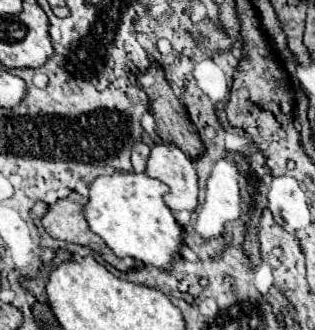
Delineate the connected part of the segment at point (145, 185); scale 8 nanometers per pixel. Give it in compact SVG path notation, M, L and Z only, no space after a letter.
M114 172L110 176L98 176L90 184L90 202L84 206L84 216L90 230L96 232L118 258L130 256L148 266L170 270L180 256L184 230L162 198L166 192L168 186L148 174Z

